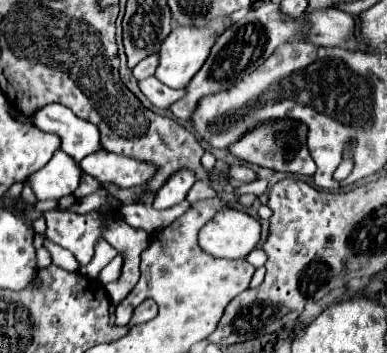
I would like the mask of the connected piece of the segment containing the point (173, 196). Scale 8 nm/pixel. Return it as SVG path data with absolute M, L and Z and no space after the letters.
M189 168L177 170L175 174L171 174L171 178L167 178L167 182L159 188L153 208L163 210L163 208L171 208L179 202L185 200L189 188L195 184L195 172Z

